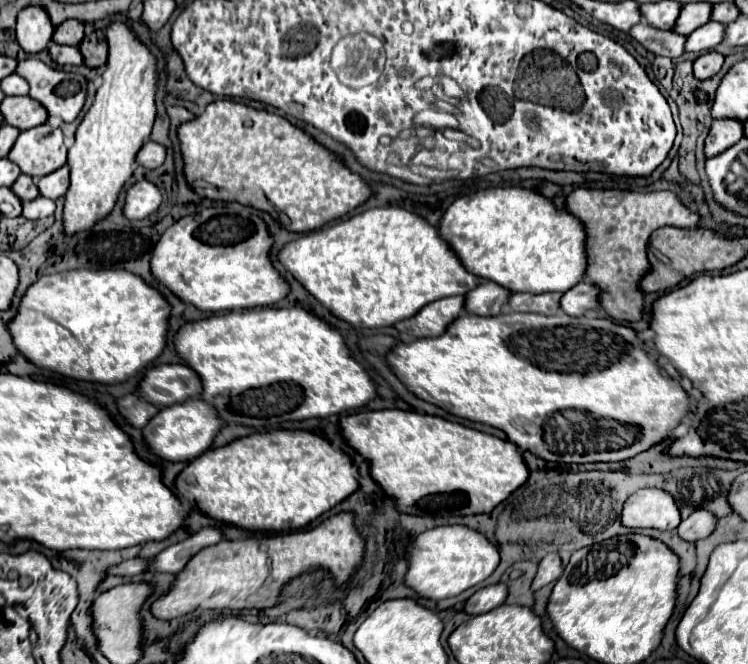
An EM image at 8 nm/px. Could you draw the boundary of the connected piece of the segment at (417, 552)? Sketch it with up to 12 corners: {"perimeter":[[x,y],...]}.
{"perimeter":[[466,526],[414,538],[404,584],[434,602],[482,582],[496,544]]}

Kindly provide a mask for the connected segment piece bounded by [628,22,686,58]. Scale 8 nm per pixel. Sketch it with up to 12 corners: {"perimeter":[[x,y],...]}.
{"perimeter":[[636,24],[628,34],[648,52],[666,58],[684,54],[684,38],[670,30]]}

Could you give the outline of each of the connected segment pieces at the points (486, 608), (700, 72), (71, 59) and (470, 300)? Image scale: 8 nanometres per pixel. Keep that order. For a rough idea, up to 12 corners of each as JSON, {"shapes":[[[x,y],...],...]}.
{"shapes":[[[504,584],[476,590],[464,604],[470,616],[484,614],[504,604]],[[706,52],[694,60],[694,76],[708,80],[722,68],[722,54]],[[50,42],[50,58],[60,66],[80,66],[76,46]],[[480,282],[464,296],[464,310],[496,316],[510,292]]]}

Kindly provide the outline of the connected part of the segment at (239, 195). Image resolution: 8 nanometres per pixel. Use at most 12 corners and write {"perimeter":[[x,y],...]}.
{"perimeter":[[216,100],[176,132],[198,196],[316,230],[372,194],[306,132]]}

